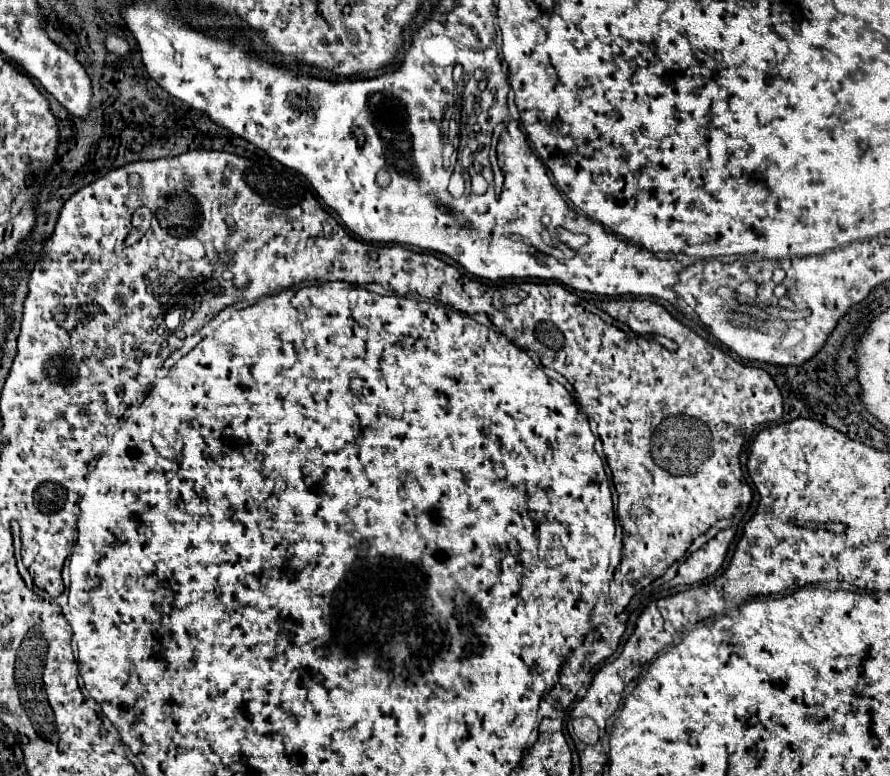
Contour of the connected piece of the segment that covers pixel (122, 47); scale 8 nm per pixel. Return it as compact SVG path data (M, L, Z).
M107 35L105 37L105 47L107 47L107 51L111 51L115 55L129 55L129 51L131 51L129 43L123 37L117 35Z

